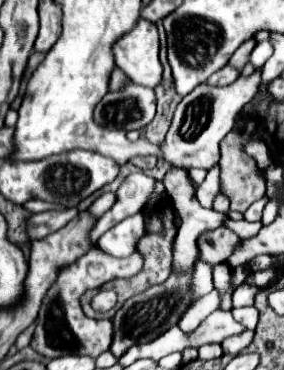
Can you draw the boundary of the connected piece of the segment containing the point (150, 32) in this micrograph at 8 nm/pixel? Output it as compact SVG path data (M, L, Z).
M140 19L136 23L136 27L126 33L124 37L120 37L114 45L114 59L116 59L116 65L138 85L144 85L144 87L150 87L154 89L160 79L162 79L162 63L160 63L160 39L158 39L158 29L152 21L146 21L146 19Z

